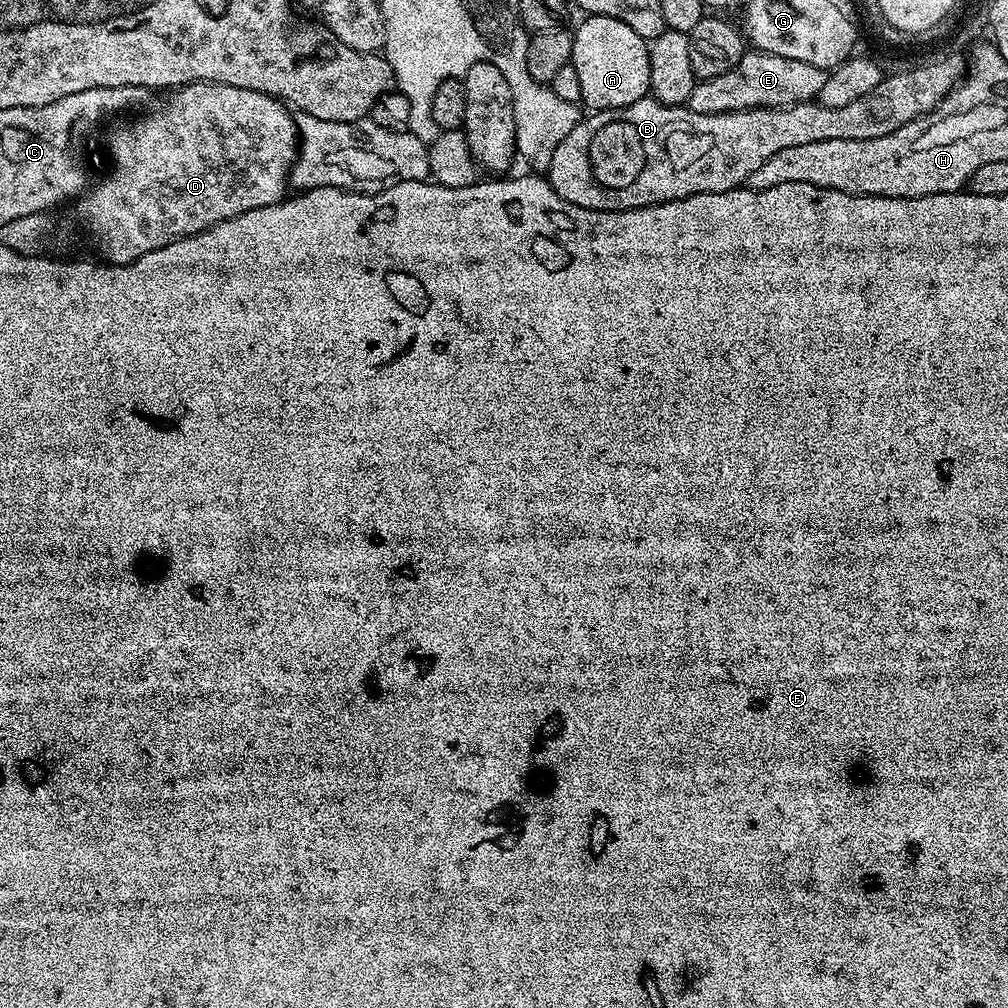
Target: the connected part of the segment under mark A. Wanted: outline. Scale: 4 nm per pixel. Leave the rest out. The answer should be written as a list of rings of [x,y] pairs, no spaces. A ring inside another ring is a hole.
[[[589,16],[583,17],[577,28],[572,32],[572,65],[574,70],[578,70],[578,82],[582,85],[582,104],[588,110],[603,110],[606,108],[625,108],[634,102],[645,99],[650,92],[650,58],[648,57],[649,41],[642,39],[638,34],[634,34],[634,30],[630,30],[630,26],[626,26],[626,22],[618,22],[618,18],[606,18],[605,16]]]

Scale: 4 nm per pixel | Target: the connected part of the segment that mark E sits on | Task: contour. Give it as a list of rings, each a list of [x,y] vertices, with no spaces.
[[[748,50],[734,70],[726,70],[726,74],[718,74],[718,78],[696,83],[686,107],[694,114],[722,114],[751,108],[782,108],[789,104],[802,104],[819,97],[822,82],[826,82],[827,77],[825,69],[810,62]]]

